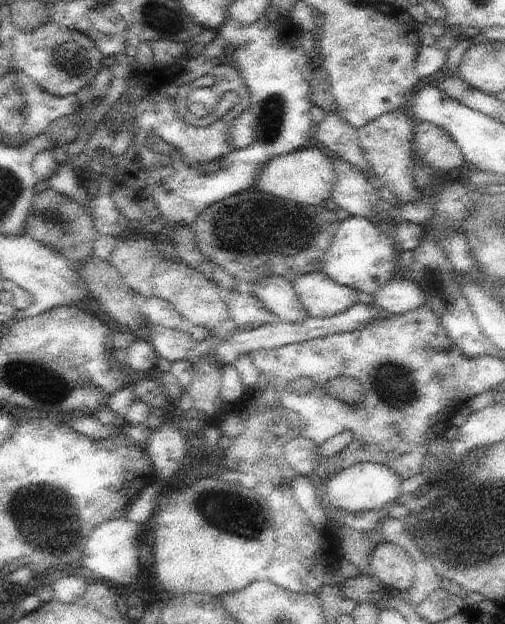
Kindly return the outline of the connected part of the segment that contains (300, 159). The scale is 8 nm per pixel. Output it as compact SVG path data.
M302 147L296 149L292 153L282 153L278 157L272 157L260 171L258 179L256 179L256 187L264 193L270 193L274 197L280 199L288 199L288 201L296 201L300 205L322 205L328 197L330 197L330 189L334 187L336 175L334 175L334 167L332 167L332 159L328 155L324 155L320 149L316 147Z

